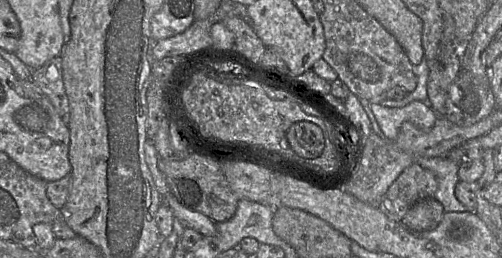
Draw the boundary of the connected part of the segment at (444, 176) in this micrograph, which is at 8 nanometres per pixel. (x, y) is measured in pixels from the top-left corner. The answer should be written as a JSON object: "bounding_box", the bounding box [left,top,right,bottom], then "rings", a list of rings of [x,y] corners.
{"bounding_box":[416,157,467,212],"rings":[[[423,157],[416,162],[435,175],[438,188],[433,197],[443,205],[445,212],[467,211],[466,206],[455,196],[455,187],[460,181],[458,170],[461,161],[457,157]]]}

